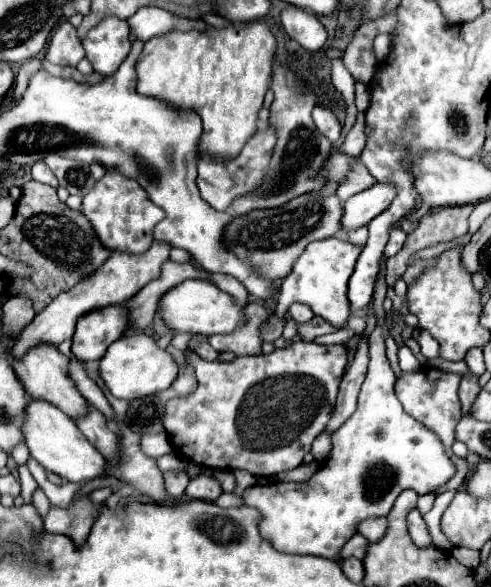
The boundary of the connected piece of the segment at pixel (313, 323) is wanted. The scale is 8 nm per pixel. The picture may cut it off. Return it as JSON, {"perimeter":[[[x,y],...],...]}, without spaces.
{"perimeter":[[[313,316],[309,322],[297,324],[297,332],[301,334],[303,340],[313,340],[313,338],[317,338],[317,336],[323,336],[323,334],[335,332],[335,328],[333,328],[329,322],[321,320],[319,316]]]}

